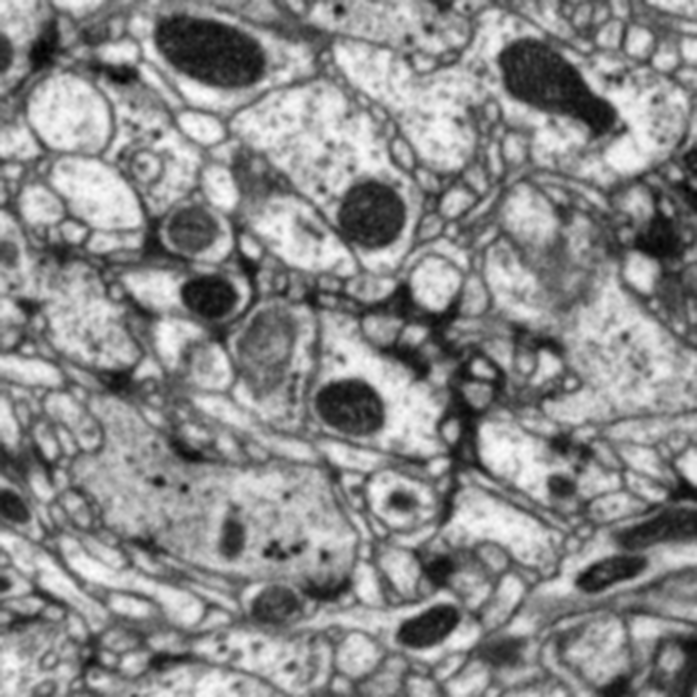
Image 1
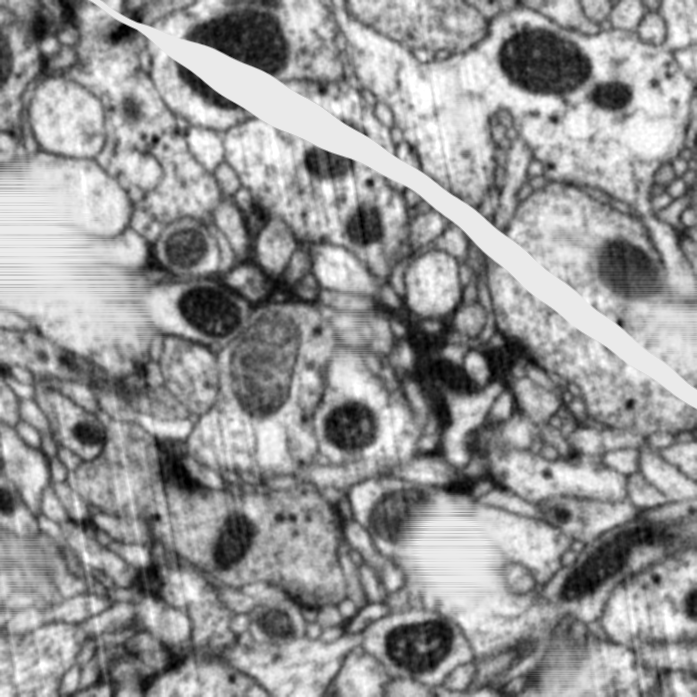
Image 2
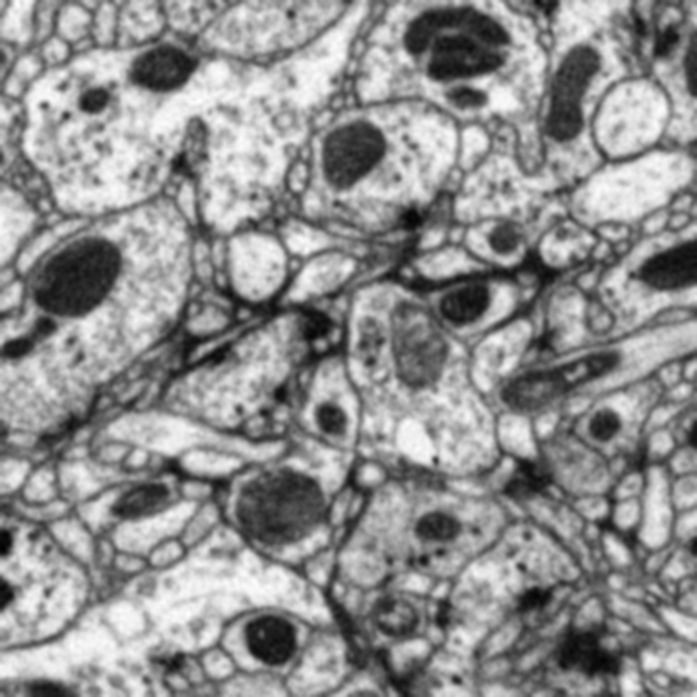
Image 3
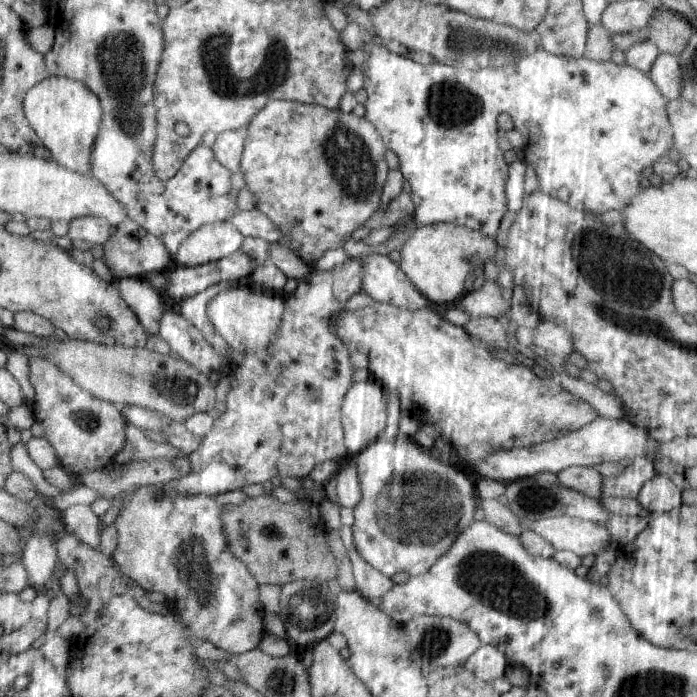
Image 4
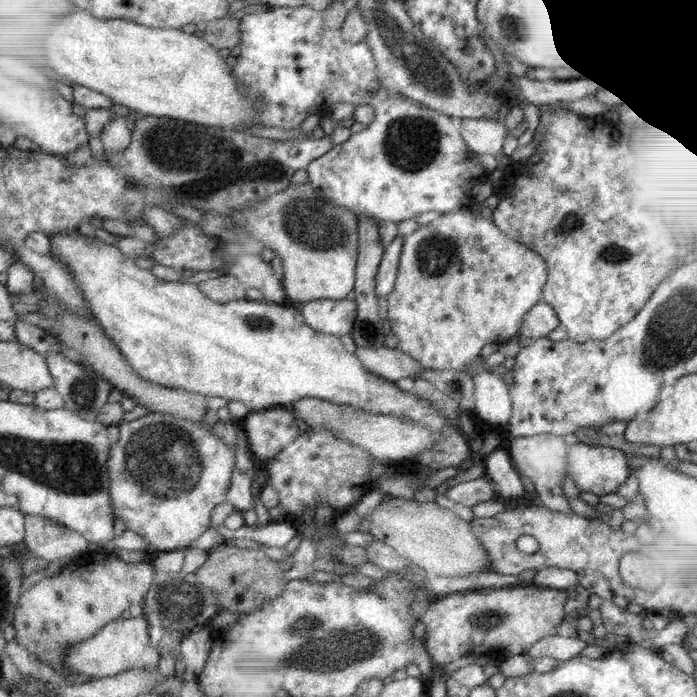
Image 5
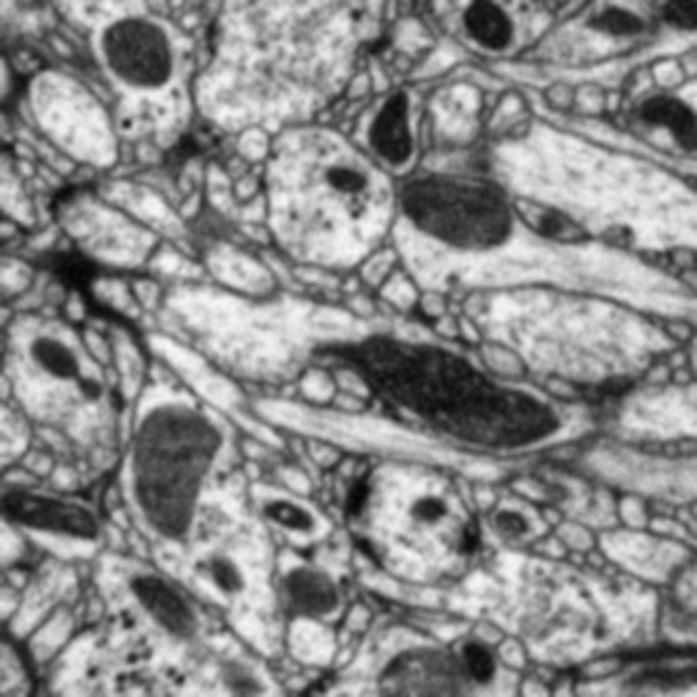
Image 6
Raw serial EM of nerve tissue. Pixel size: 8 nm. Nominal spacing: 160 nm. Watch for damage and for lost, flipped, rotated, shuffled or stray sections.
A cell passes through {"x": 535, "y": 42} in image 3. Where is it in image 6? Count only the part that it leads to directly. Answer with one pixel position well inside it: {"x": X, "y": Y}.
{"x": 285, "y": 45}

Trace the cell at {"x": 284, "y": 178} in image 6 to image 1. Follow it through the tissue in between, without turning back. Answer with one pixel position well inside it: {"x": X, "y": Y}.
{"x": 332, "y": 151}

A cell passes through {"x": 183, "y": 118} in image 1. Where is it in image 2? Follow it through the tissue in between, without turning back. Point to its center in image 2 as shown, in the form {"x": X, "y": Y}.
{"x": 207, "y": 146}

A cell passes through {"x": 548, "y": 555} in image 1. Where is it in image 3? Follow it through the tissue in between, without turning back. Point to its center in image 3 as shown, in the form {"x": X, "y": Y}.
{"x": 135, "y": 536}

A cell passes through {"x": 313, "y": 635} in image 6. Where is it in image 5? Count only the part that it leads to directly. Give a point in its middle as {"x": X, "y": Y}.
{"x": 120, "y": 644}

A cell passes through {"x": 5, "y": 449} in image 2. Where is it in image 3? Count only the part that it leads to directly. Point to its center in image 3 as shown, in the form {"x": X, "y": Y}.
{"x": 654, "y": 530}

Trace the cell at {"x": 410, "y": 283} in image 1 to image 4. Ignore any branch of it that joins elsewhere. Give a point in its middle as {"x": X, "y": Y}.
{"x": 438, "y": 258}

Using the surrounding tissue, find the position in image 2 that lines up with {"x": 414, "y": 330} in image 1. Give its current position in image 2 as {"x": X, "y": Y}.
{"x": 407, "y": 341}

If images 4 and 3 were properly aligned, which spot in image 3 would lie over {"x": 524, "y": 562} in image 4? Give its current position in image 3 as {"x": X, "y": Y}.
{"x": 172, "y": 562}

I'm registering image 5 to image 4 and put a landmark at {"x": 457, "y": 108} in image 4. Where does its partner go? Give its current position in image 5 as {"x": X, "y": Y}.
{"x": 405, "y": 140}

